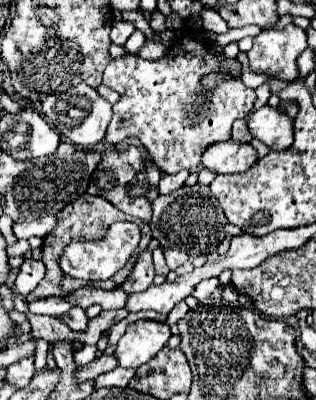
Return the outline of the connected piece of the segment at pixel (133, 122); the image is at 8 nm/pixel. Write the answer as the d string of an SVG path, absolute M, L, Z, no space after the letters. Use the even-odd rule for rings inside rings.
M183 25L175 33L179 35L175 35L175 41L171 43L167 57L157 61L145 61L137 55L125 55L121 59L113 59L103 73L103 83L121 95L121 99L113 105L113 119L103 141L105 147L117 147L127 137L137 137L145 145L153 163L163 173L177 173L181 169L195 171L195 167L201 161L201 153L209 145L229 139L233 121L247 117L253 111L255 103L255 91L245 87L241 79L231 79L213 91L205 91L199 85L199 81L205 73L211 73L211 69L215 69L215 57L211 57L211 43L207 43L203 35L189 25Z

